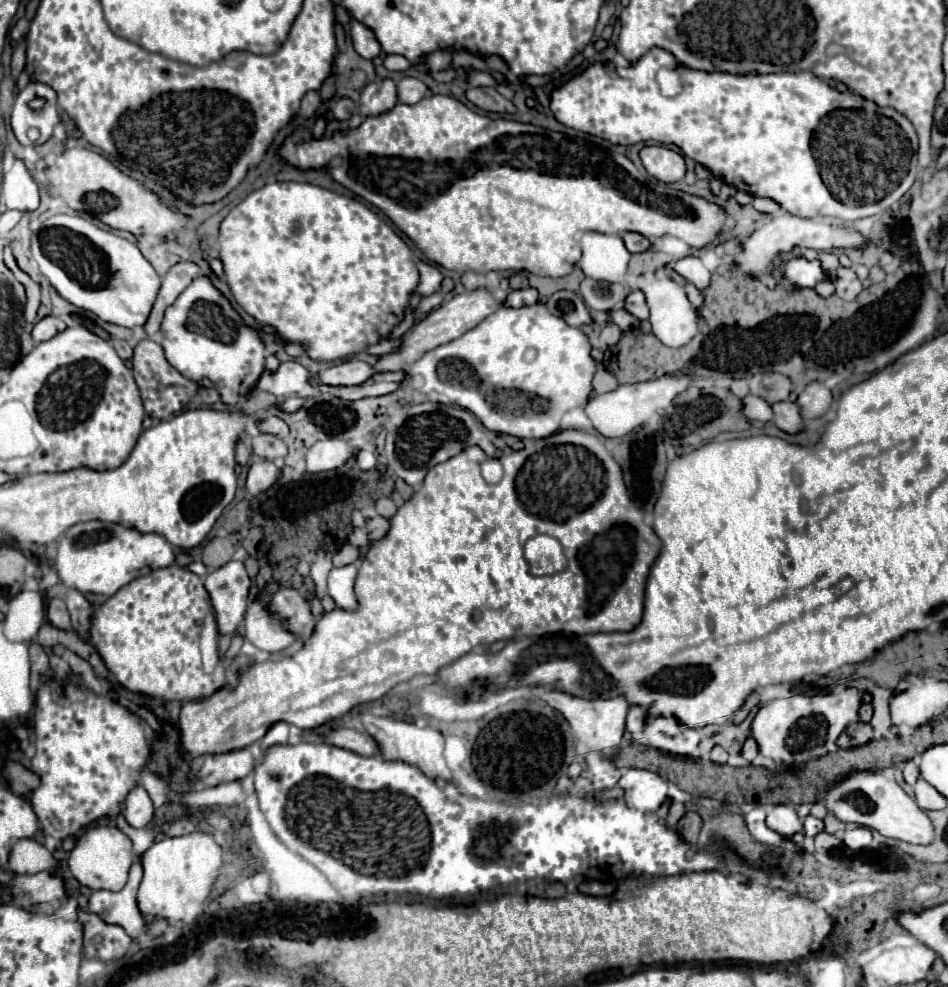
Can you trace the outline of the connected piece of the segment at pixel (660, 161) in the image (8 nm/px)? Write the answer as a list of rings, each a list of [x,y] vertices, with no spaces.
[[[647,145],[639,151],[639,157],[647,173],[663,183],[677,183],[685,177],[685,159],[673,149],[661,145]]]

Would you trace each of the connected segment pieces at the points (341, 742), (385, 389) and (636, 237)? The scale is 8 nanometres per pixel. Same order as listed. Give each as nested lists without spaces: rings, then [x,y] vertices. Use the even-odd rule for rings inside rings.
[[[333,729],[325,739],[327,739],[327,743],[331,743],[335,747],[349,749],[363,757],[373,757],[379,753],[377,741],[373,741],[373,737],[369,737],[367,733],[357,731],[357,729]]]
[[[395,371],[395,373],[375,373],[371,375],[365,383],[355,385],[355,387],[319,387],[321,391],[329,391],[333,395],[339,395],[341,399],[363,399],[363,397],[379,397],[379,395],[387,395],[393,393],[401,387],[403,379],[407,377],[405,371]]]
[[[623,233],[621,237],[629,253],[645,253],[647,249],[651,249],[651,241],[647,237],[641,237],[639,233]]]

